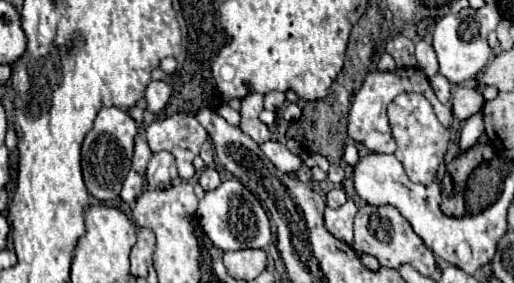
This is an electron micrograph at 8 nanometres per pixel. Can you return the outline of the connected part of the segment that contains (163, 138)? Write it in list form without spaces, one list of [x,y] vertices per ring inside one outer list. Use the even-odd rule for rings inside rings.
[[[173,112],[165,118],[153,120],[145,128],[145,132],[151,152],[171,152],[177,160],[179,176],[183,180],[195,176],[193,158],[199,154],[201,144],[207,140],[207,132],[195,116],[185,112]]]

